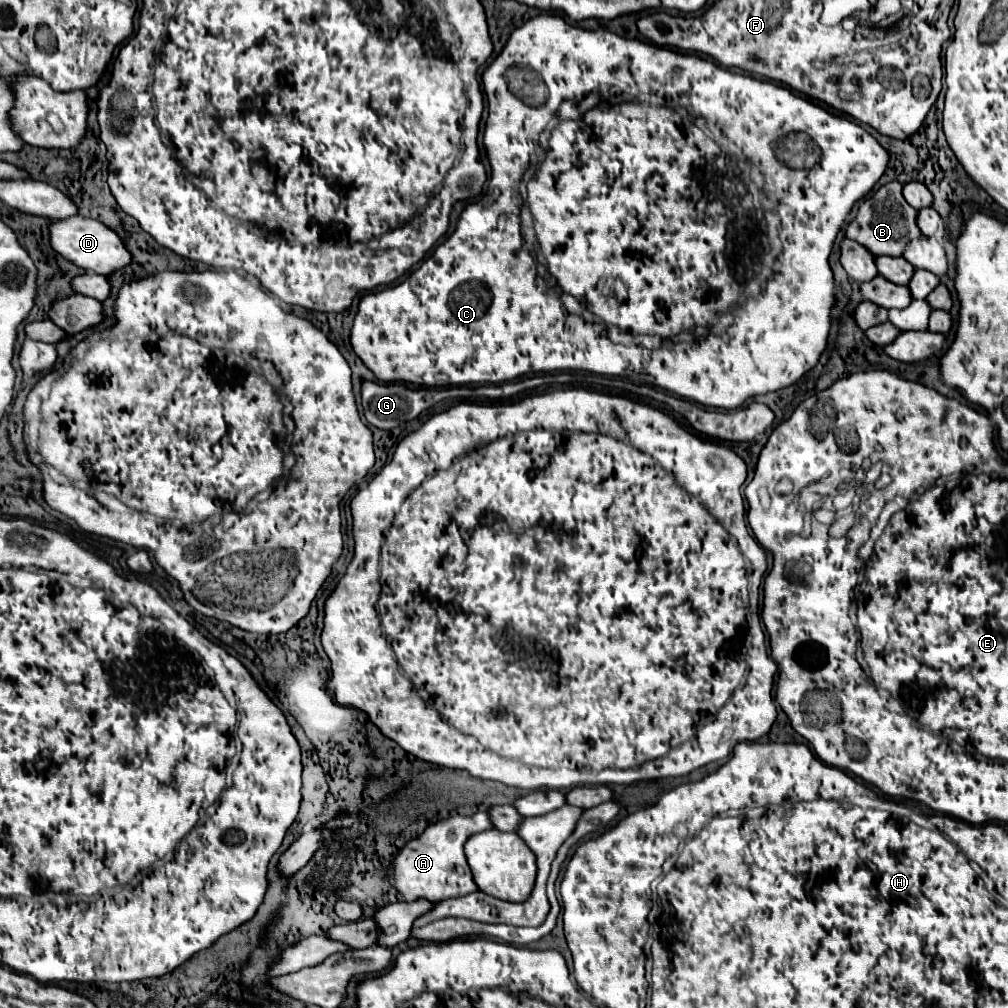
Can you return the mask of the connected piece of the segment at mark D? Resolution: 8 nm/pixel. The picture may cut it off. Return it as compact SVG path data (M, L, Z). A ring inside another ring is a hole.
M78 214L62 218L62 220L50 220L48 232L50 232L50 246L60 256L64 256L66 260L74 262L76 266L80 266L84 270L108 276L110 272L114 272L114 270L118 270L118 268L122 268L130 262L130 254L124 248L118 234L98 220L84 218L84 216L78 216Z

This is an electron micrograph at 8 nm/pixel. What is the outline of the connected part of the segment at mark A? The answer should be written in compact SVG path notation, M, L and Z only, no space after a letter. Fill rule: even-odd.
M476 812L472 816L452 816L430 824L420 836L406 842L406 846L392 858L392 870L388 874L390 884L404 896L406 902L414 902L418 898L440 902L478 890L478 886L474 886L474 880L470 880L464 844L466 838L488 828L492 826L486 812Z

